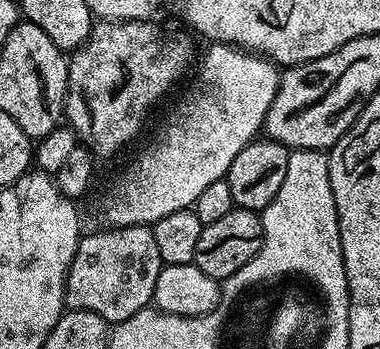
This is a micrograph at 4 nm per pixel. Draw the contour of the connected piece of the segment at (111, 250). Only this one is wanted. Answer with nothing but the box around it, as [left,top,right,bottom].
[63,226,164,324]

